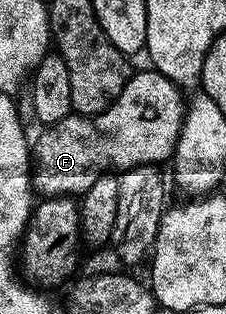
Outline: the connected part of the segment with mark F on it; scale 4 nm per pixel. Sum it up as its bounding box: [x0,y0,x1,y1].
[31,67,186,198]

